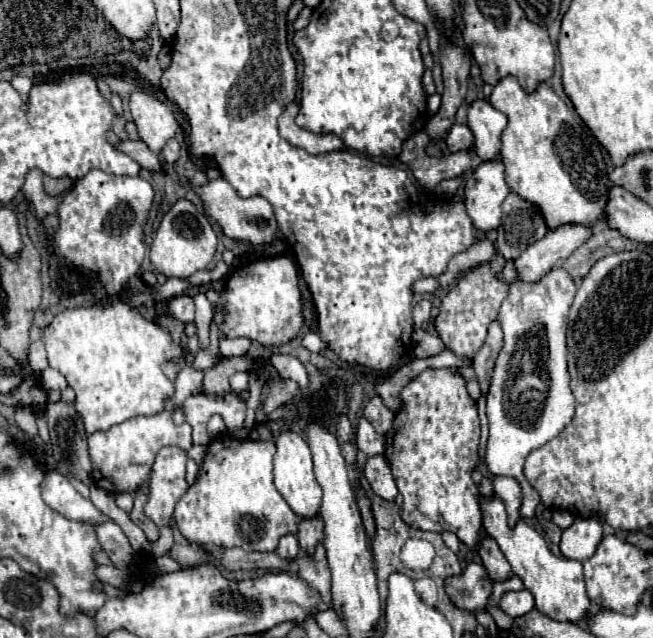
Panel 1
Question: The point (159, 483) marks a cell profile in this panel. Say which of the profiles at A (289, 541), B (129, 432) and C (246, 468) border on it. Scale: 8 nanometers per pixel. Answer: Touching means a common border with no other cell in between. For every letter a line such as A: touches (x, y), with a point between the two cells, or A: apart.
A: apart
B: touches (157, 454)
C: touches (178, 500)

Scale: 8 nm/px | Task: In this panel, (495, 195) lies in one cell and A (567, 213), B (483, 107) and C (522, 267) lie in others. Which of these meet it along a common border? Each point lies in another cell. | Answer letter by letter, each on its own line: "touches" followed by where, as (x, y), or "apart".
A: touches (504, 174)
B: touches (489, 160)
C: apart

